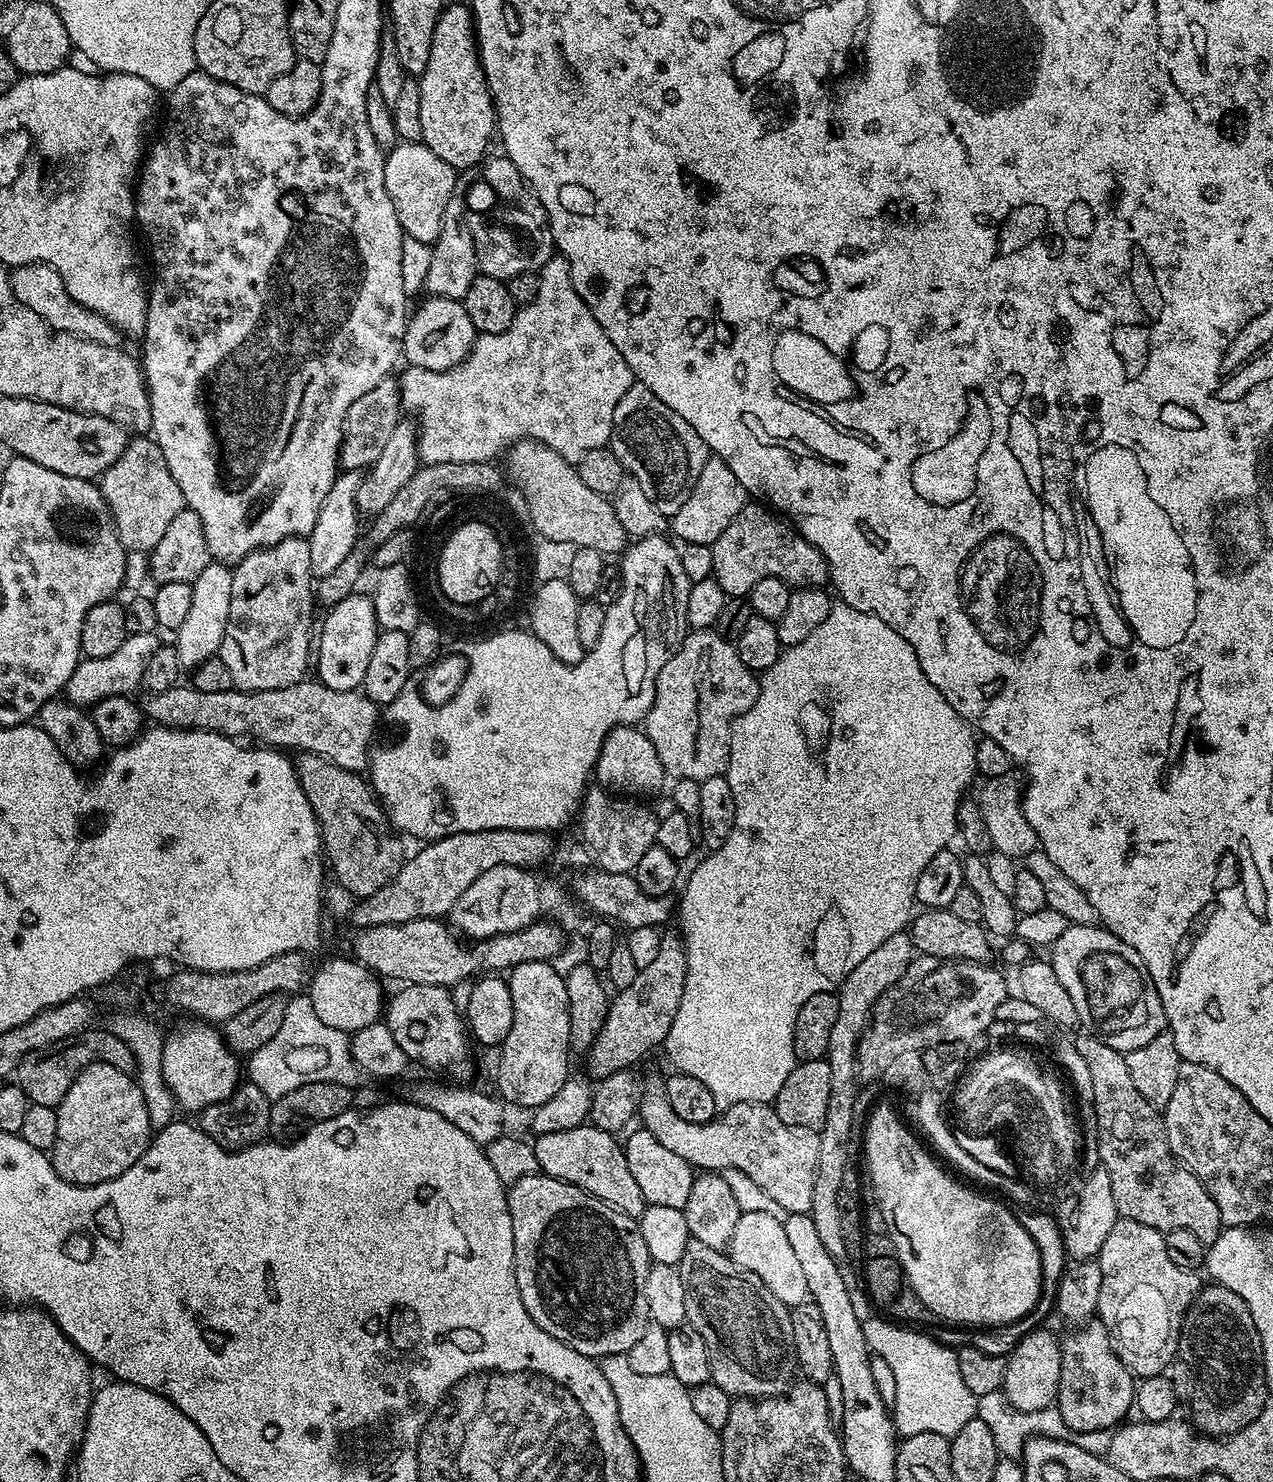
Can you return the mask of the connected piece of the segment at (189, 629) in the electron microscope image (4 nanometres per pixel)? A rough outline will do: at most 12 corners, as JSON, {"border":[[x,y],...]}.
{"border":[[209,562],[174,630],[181,669],[219,653],[232,568]]}

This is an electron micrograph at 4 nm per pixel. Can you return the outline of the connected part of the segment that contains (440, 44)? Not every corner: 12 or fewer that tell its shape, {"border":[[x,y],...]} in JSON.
{"border":[[467,3],[441,11],[419,76],[422,142],[472,170],[496,108]]}

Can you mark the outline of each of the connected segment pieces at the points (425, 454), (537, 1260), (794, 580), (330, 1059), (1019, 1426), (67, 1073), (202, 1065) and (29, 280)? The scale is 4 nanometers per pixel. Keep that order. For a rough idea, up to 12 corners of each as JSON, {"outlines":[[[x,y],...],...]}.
{"outlines":[[[551,256],[445,372],[408,366],[424,464],[526,439],[575,462],[634,383]],[[553,1176],[507,1189],[522,1306],[578,1354],[646,1334],[637,1217]],[[745,504],[711,544],[711,579],[747,597],[771,576],[824,588],[824,555],[771,507]],[[288,1000],[247,1079],[271,1101],[310,1082],[356,1086],[349,1033]],[[1003,1391],[976,1397],[1004,1458],[1016,1458],[1033,1436],[1069,1440],[1104,1456],[1109,1430],[1075,1432],[1055,1406],[1019,1412]],[[107,1027],[34,1050],[14,1073],[38,1106],[56,1108],[86,1070],[135,1073],[130,1047]],[[219,1027],[165,1035],[162,1074],[198,1114],[230,1098],[242,1064]],[[18,264],[12,297],[55,332],[106,346],[122,334],[86,310],[49,264]]]}

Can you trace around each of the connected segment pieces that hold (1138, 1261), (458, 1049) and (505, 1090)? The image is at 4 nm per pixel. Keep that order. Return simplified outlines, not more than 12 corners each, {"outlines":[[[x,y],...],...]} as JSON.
{"outlines":[[[1163,1232],[1106,1234],[1098,1320],[1137,1378],[1167,1373],[1202,1287]],[[410,984],[386,1004],[407,1059],[471,1070],[466,1021],[448,988]],[[551,962],[507,973],[505,1105],[534,1110],[570,1075],[566,982]]]}

